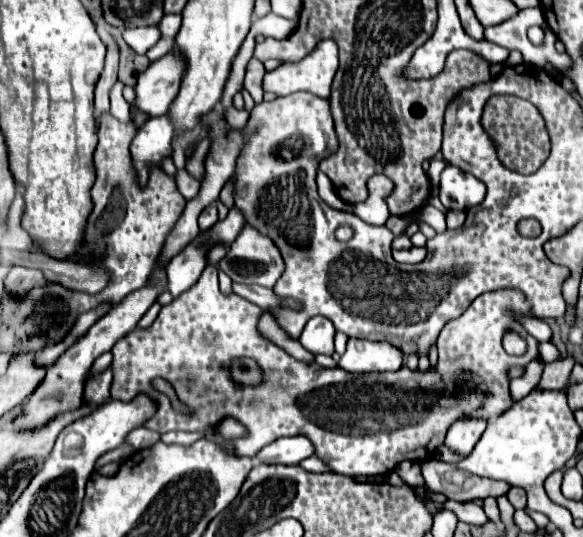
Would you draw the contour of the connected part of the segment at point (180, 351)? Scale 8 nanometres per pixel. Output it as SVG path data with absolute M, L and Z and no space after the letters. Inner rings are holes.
M214 264L206 266L200 280L186 292L182 292L178 298L172 300L172 304L164 306L148 328L134 328L128 332L128 336L120 338L114 348L114 362L112 362L112 386L110 394L116 400L132 400L136 394L146 392L158 402L158 412L154 418L150 418L144 426L150 430L156 430L160 434L170 430L188 430L188 432L202 432L204 438L216 440L220 444L226 444L232 452L238 456L250 456L254 458L264 446L272 444L274 440L282 436L308 436L316 448L316 456L320 456L332 472L344 474L344 476L384 476L392 472L400 462L412 460L412 462L424 462L430 460L436 450L442 446L444 436L448 432L448 410L460 412L460 416L470 418L492 418L506 412L514 402L510 394L510 378L508 370L512 366L526 366L538 356L538 340L532 338L522 324L512 326L516 316L532 316L528 298L514 288L508 290L494 290L480 294L468 310L448 322L440 336L438 336L438 364L428 368L426 372L410 370L408 366L400 368L398 372L370 372L370 374L350 374L342 368L322 368L318 364L304 364L298 360L292 360L282 348L278 348L272 340L262 336L258 330L258 320L264 314L264 310L238 294L224 296L218 288L218 268ZM504 330L514 330L528 342L528 352L524 356L510 356L502 348L502 334ZM234 358L252 358L262 368L262 382L258 386L240 386L230 376L230 362ZM164 378L174 386L174 392L178 400L192 408L192 414L180 414L172 408L172 402L166 394L160 394L154 390L152 380ZM234 416L248 428L248 438L240 440L224 440L218 436L216 426L222 418Z

